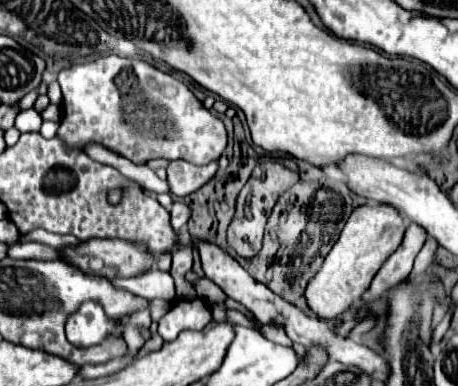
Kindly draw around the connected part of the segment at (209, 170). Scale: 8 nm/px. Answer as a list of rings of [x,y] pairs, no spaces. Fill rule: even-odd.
[[[185,159],[179,161],[171,161],[167,167],[167,179],[171,185],[171,195],[177,197],[185,197],[193,191],[197,191],[199,187],[203,187],[203,183],[207,183],[217,171],[217,161],[197,167],[187,163]]]

